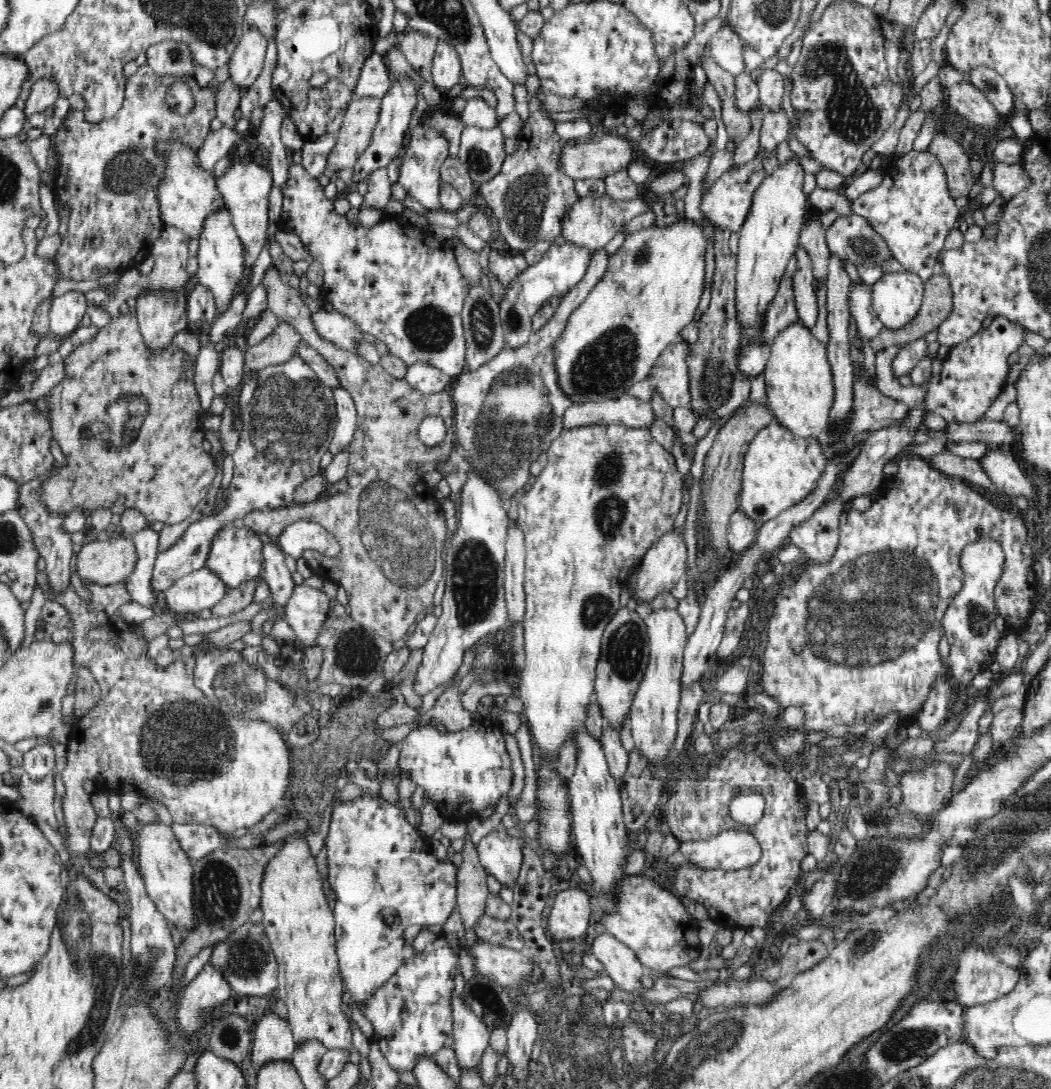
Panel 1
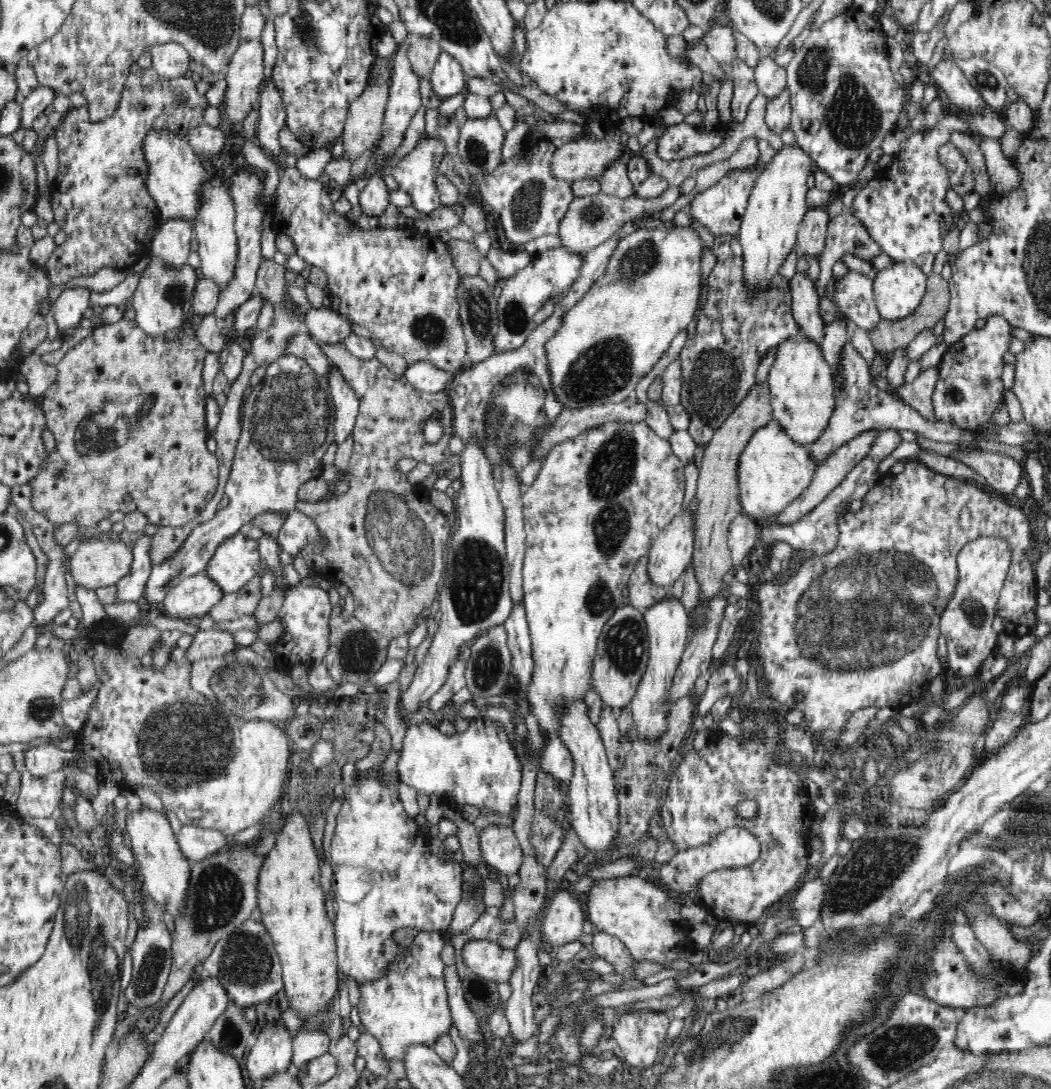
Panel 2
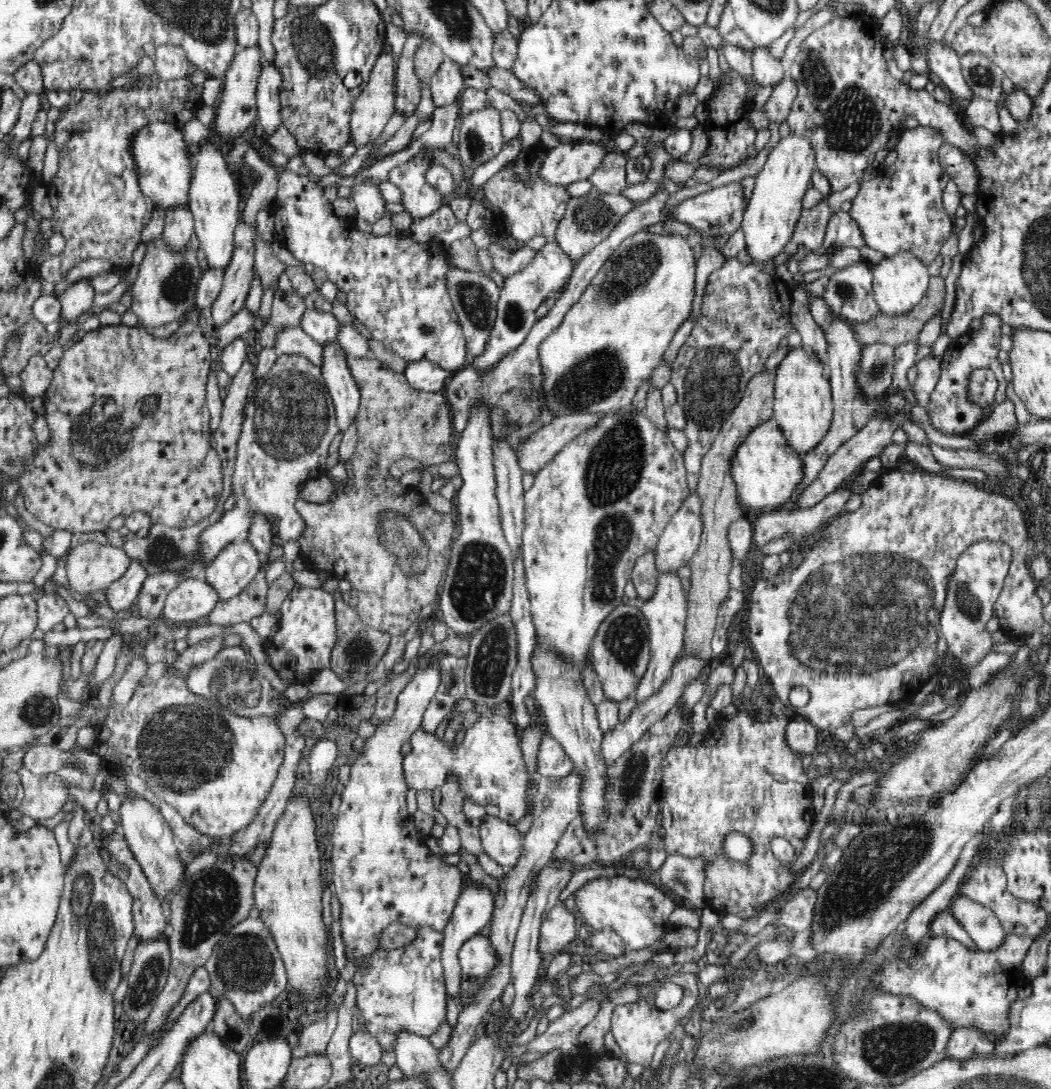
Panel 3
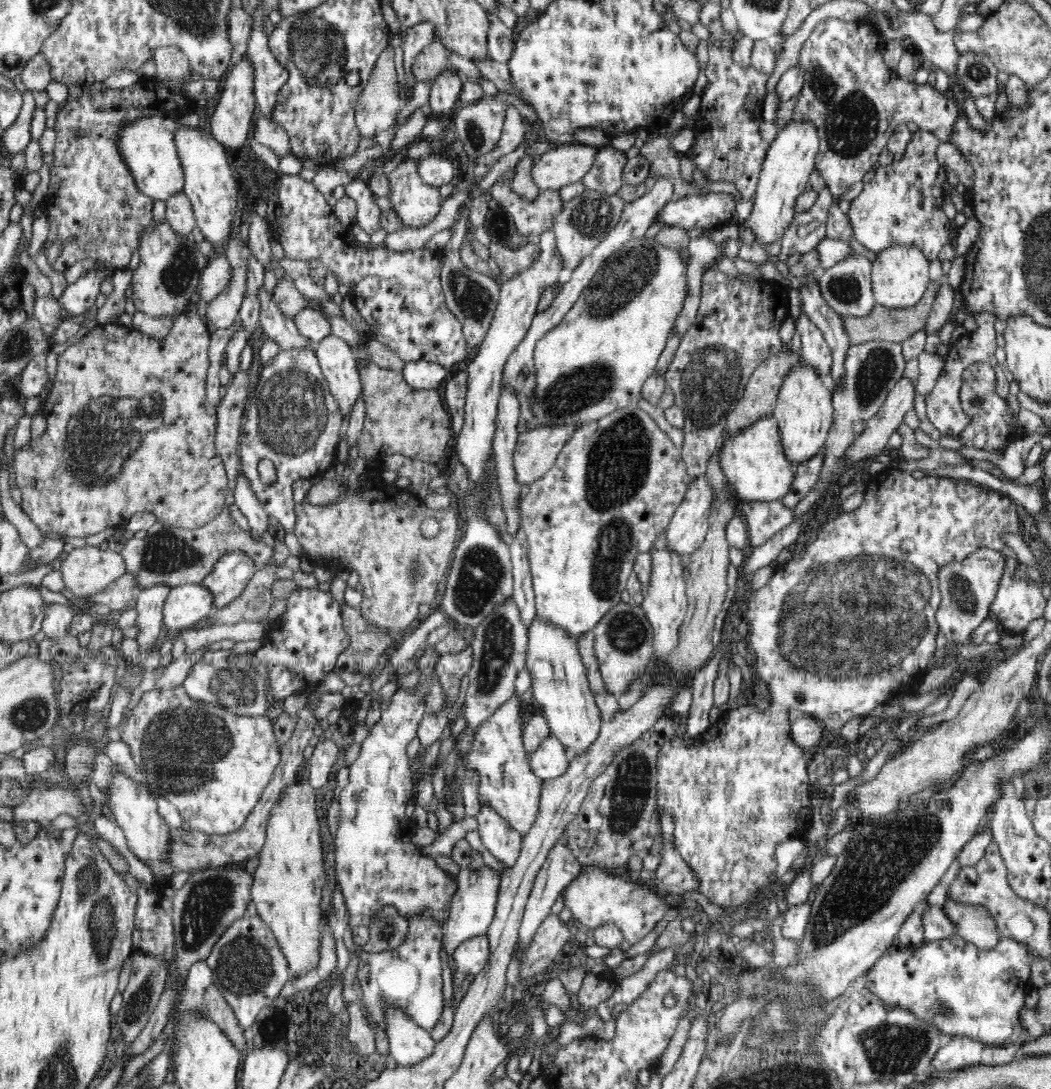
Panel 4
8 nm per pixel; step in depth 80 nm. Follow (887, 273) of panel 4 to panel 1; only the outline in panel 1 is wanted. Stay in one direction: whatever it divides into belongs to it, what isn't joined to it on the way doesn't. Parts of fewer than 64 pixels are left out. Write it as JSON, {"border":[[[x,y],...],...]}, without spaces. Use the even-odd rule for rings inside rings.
{"border":[[[916,272],[883,274],[872,285],[873,307],[888,330],[904,328],[920,310],[924,282]]]}

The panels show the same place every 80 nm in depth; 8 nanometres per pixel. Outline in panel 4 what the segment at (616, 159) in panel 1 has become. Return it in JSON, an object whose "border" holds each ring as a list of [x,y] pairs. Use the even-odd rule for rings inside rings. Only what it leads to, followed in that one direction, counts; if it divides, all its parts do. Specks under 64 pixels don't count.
{"border":[[[593,141],[590,144],[575,143],[569,145],[554,146],[544,154],[534,158],[532,164],[531,177],[540,190],[560,190],[567,184],[582,181],[584,175],[592,168],[593,159],[596,158],[596,152],[599,148],[599,141]]]}

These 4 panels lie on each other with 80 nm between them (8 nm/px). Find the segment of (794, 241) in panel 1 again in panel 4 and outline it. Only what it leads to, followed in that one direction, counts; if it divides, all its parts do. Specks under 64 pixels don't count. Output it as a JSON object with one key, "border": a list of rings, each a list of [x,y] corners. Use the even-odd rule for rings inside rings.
{"border":[[[792,119],[792,122],[785,122],[779,127],[761,166],[751,212],[742,220],[759,244],[778,242],[787,232],[787,228],[793,225],[797,215],[794,204],[796,198],[804,192],[810,174],[814,172],[819,139],[816,123],[812,123],[812,120]]]}

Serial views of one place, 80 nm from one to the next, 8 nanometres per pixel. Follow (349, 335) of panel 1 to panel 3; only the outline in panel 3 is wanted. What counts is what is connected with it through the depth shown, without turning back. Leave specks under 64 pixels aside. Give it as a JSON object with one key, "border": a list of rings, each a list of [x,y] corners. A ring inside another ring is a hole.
{"border":[[[306,309],[300,318],[300,328],[324,346],[329,341],[336,341],[340,322],[333,313]]]}

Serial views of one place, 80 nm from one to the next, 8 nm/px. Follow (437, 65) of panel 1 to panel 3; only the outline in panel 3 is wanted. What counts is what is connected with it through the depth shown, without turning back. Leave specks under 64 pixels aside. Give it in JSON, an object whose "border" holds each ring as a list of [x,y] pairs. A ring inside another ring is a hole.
{"border":[[[445,59],[439,70],[427,81],[434,105],[444,106],[458,101],[464,90],[464,69],[454,61]]]}

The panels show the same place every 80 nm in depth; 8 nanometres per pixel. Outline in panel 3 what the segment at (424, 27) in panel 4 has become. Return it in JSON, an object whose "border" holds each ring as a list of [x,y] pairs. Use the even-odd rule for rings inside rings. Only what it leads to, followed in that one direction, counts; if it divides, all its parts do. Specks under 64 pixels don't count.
{"border":[[[410,33],[407,35],[402,54],[398,58],[395,70],[395,109],[408,118],[418,108],[422,81],[416,76],[414,54],[424,42],[424,35]]]}

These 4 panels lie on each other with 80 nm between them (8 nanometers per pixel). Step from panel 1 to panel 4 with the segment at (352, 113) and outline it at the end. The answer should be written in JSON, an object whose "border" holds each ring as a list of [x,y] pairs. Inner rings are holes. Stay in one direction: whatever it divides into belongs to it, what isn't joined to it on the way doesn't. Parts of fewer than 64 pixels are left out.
{"border":[[[388,46],[378,58],[366,86],[361,90],[358,102],[355,104],[356,127],[362,138],[375,138],[379,133],[395,124],[400,106],[404,104],[403,93],[398,83],[398,72],[395,66],[394,47]]]}

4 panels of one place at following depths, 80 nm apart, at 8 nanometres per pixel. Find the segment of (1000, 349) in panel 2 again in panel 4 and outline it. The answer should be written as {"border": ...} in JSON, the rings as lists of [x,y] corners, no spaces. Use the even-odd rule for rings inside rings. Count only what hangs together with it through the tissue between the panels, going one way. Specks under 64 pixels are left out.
{"border":[[[980,311],[973,315],[978,324],[976,331],[966,332],[958,340],[952,342],[948,352],[946,353],[942,372],[936,381],[932,392],[925,397],[925,407],[927,417],[930,422],[937,428],[942,435],[952,437],[960,434],[966,426],[968,426],[968,415],[962,409],[960,404],[960,389],[962,386],[963,372],[974,363],[988,363],[994,367],[996,373],[996,392],[1000,398],[1006,398],[1010,382],[1004,375],[1005,366],[996,361],[996,330],[994,322],[996,316],[994,313]]]}

